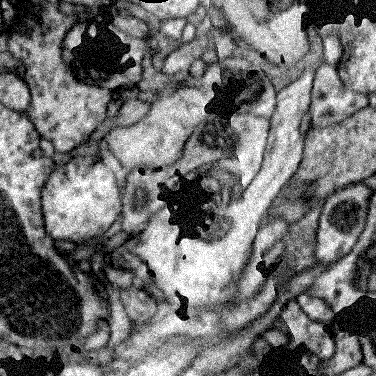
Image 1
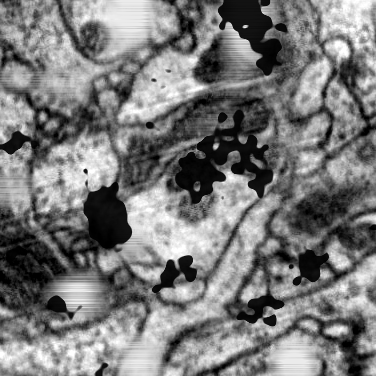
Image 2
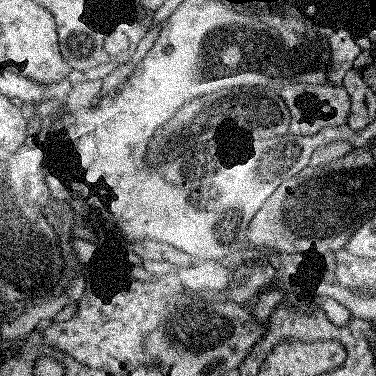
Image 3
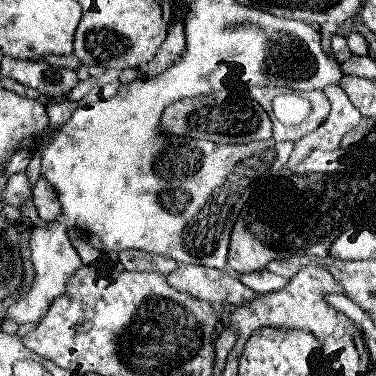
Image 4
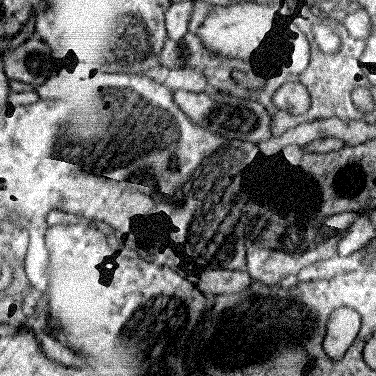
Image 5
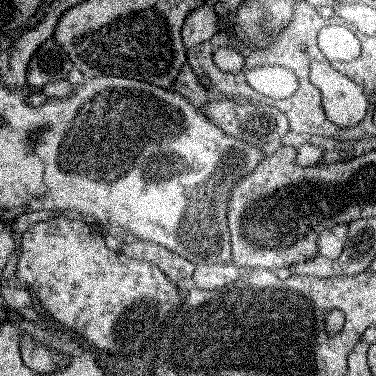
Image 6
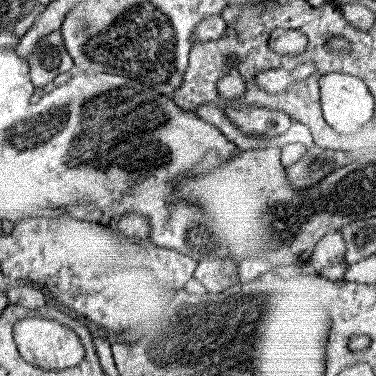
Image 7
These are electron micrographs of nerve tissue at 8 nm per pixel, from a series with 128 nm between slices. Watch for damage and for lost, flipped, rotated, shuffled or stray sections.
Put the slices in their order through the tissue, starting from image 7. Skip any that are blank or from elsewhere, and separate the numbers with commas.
7, 6, 5, 4, 3, 2, 1

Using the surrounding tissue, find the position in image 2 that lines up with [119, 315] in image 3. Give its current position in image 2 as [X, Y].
[101, 321]

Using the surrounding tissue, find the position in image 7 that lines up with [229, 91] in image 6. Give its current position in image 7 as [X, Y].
[229, 91]

